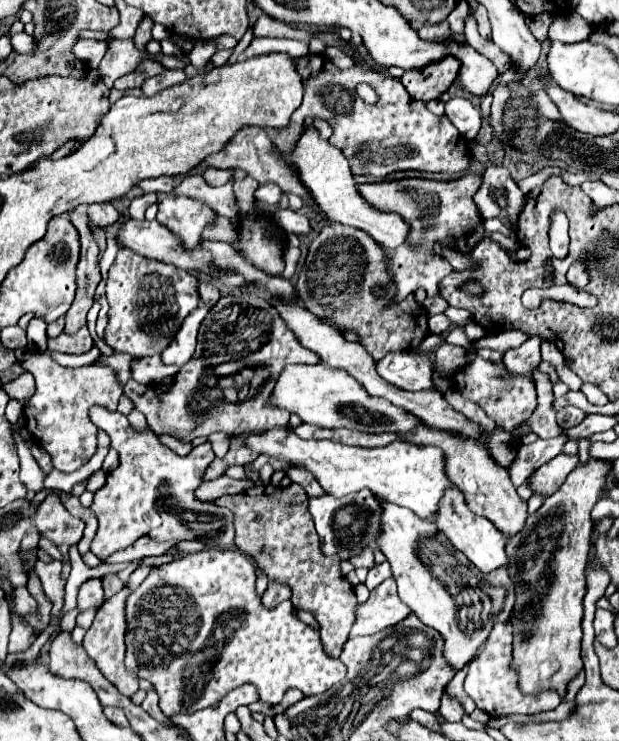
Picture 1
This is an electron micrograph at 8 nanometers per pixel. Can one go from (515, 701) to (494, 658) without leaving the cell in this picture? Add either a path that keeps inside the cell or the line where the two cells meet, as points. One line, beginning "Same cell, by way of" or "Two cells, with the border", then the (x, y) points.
Same cell, by way of (489, 685)

